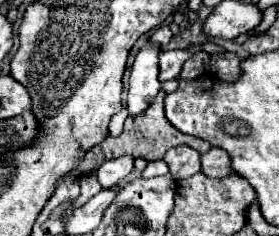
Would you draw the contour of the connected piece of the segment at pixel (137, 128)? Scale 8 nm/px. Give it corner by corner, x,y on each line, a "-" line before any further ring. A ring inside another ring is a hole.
161,89
159,95
157,95
157,97
153,99
153,103
149,105
149,109
145,109
143,113
139,113
139,115
135,115
135,117
129,117
129,119
125,121
125,129
123,129
123,133
121,133
119,137
107,135
107,137
103,139
103,143
101,143
97,149
87,151
87,153
85,153
85,159
81,161
81,165
79,165
77,169
69,171
65,177
61,177
61,181
67,179
67,177
79,179
79,177
83,177
87,171
99,169
99,167
103,165
103,161
109,161
109,159
115,159
115,157
121,157
121,155
133,155
133,157
143,157
143,159
147,159
147,161
157,161
157,159
163,159
163,155
167,153
167,149
177,147
177,145
183,145
183,143
187,143
187,145
191,145
191,147
197,147
199,153
207,153
207,151
211,149
209,143
205,143
203,139
197,139
197,137
193,137
193,135
183,135
183,133
179,133
177,129
173,129
173,125
169,125
169,121
167,121
167,117
165,117
165,111
163,111
163,97
165,97
165,91

